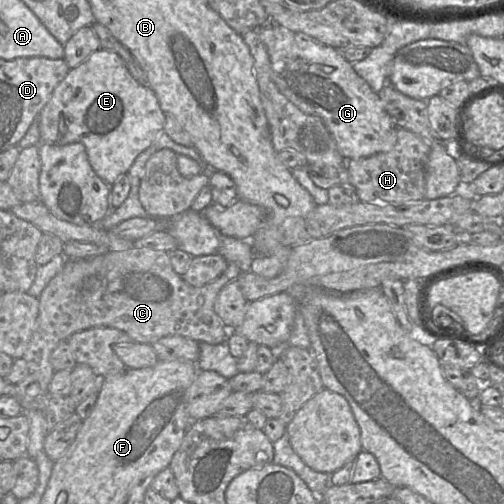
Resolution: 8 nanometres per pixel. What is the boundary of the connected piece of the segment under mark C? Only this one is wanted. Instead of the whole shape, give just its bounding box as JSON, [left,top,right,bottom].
[23,247,242,384]

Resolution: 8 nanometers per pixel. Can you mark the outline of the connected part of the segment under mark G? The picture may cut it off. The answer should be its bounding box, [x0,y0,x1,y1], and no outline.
[259,24,397,160]

